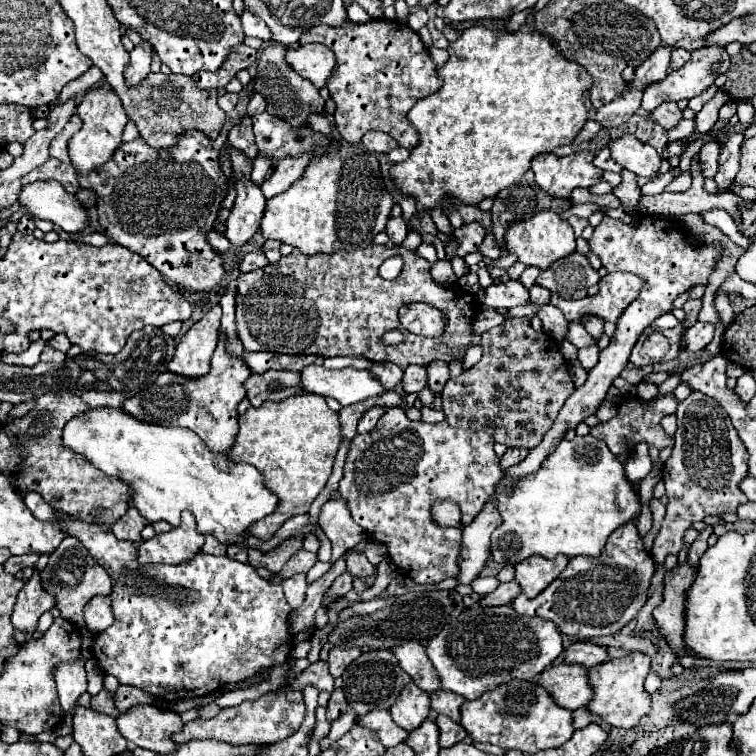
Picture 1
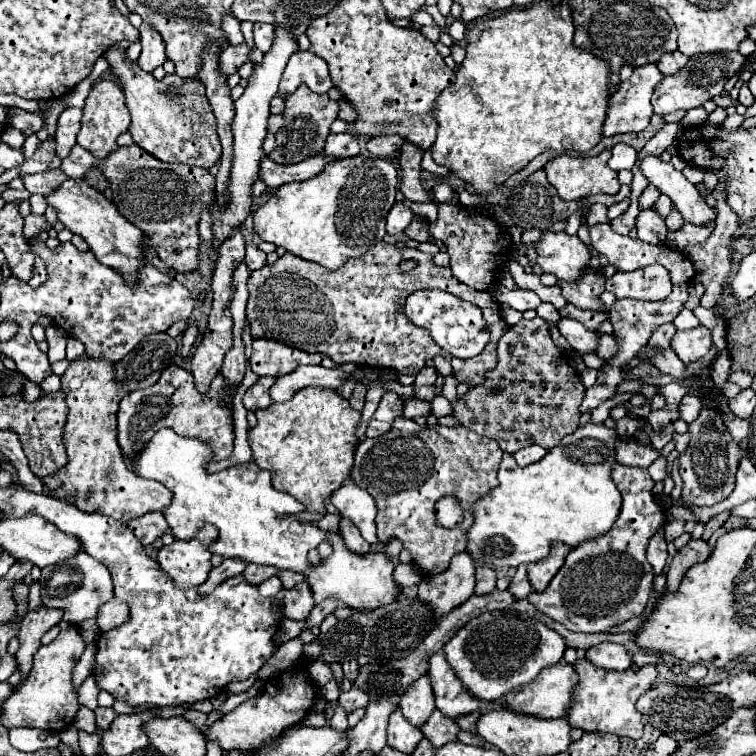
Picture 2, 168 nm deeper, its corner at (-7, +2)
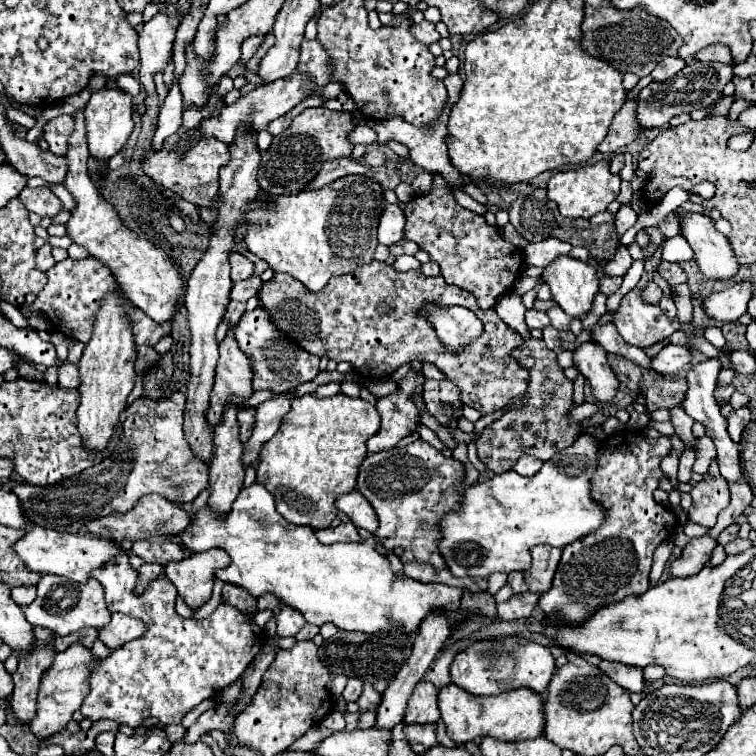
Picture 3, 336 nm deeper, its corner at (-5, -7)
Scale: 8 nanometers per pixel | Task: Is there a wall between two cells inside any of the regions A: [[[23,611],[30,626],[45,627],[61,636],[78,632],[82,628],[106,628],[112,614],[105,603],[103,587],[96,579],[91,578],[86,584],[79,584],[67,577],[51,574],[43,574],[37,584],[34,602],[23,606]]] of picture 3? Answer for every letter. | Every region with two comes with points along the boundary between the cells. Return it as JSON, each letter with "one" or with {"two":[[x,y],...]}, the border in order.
{"A":"one"}

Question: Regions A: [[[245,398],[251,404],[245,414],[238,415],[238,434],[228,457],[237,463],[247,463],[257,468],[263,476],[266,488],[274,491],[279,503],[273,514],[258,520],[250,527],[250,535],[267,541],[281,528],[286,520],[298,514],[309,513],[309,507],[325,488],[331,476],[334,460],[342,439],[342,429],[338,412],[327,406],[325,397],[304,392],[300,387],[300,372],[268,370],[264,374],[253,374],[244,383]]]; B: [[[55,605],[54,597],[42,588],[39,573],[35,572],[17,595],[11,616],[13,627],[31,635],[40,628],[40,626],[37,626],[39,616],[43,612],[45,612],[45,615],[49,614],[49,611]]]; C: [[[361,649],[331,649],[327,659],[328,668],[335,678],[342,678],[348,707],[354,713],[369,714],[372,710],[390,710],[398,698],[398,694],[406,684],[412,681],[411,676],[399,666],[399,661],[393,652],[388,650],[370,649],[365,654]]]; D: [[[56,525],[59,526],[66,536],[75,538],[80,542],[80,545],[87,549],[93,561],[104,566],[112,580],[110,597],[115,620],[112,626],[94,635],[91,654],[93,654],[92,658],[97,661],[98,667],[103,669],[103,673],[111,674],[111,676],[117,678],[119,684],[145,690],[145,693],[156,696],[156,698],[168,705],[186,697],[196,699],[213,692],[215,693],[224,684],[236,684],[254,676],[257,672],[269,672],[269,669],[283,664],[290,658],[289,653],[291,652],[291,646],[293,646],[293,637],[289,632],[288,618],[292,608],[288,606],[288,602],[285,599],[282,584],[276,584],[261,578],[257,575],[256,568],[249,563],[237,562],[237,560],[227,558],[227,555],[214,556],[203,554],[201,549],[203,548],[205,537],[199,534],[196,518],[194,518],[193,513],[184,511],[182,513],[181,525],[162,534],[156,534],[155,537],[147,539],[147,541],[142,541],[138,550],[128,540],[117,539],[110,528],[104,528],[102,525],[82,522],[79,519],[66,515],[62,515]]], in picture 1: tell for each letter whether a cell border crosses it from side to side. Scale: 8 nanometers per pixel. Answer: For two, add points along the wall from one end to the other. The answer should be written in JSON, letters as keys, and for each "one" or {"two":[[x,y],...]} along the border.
{"A":{"two":[[303,392],[288,395],[276,401],[269,399],[258,407],[251,407]]},"B":"one","C":{"two":[[361,654],[346,667],[341,676]]},"D":{"two":[[137,550],[137,560],[141,564],[177,564],[187,561],[199,552],[201,553]]}}

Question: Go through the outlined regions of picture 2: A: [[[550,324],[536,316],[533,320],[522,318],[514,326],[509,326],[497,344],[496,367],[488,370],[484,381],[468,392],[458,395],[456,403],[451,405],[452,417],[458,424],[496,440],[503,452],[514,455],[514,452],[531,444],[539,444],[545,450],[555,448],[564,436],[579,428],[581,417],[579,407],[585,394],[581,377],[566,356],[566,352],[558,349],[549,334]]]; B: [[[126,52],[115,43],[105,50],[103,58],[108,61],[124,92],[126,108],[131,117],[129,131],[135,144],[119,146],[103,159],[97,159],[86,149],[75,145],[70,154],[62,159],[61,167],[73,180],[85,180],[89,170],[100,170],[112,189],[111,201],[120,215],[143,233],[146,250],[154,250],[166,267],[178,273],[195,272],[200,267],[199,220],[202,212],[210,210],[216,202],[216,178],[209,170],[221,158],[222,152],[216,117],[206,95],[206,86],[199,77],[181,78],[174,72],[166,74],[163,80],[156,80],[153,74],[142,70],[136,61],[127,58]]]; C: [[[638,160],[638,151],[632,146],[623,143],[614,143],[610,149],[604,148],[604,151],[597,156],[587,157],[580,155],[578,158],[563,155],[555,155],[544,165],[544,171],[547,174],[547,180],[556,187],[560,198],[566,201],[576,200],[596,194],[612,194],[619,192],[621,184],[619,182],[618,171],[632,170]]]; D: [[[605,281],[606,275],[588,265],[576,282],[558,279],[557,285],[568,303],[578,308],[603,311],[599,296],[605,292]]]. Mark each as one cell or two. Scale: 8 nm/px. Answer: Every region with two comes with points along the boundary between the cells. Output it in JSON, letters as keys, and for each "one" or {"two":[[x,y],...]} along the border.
{"A":"one","B":{"two":[[135,142],[143,150],[164,161],[180,161],[203,166],[208,169]]},"C":{"two":[[610,148],[607,165],[617,171]]},"D":"one"}

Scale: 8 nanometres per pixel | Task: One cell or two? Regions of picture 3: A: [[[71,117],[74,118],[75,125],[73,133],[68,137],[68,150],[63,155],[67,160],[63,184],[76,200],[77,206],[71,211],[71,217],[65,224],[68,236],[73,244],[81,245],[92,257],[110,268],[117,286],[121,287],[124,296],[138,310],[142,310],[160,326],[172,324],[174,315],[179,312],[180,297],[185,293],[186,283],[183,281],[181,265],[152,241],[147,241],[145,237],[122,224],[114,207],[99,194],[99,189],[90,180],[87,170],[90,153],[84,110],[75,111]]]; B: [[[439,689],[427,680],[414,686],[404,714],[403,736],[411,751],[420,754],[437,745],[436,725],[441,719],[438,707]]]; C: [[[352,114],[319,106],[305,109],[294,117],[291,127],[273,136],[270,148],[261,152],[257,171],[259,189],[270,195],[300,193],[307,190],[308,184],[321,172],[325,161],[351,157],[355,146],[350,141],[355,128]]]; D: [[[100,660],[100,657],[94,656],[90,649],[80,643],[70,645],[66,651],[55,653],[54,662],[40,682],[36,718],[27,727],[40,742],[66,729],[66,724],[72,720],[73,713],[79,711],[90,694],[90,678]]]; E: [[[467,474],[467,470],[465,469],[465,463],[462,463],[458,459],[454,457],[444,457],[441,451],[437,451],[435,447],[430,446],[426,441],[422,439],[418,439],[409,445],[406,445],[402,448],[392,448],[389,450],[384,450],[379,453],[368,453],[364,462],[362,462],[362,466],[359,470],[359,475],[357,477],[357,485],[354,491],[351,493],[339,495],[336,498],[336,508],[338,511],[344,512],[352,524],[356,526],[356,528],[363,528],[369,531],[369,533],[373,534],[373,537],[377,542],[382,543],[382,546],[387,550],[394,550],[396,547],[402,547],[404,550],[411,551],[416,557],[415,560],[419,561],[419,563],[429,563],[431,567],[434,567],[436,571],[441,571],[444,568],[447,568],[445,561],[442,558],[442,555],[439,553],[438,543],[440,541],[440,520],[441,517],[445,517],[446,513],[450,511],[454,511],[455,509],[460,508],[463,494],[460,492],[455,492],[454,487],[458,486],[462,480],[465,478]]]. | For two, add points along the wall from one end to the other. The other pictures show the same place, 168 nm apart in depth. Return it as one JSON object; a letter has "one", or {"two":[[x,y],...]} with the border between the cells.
{"A":"one","B":{"two":[[404,724],[415,722],[419,724],[434,724]]},"C":"one","D":"one","E":{"two":[[356,487],[369,502],[377,517],[378,526],[373,534]]}}

